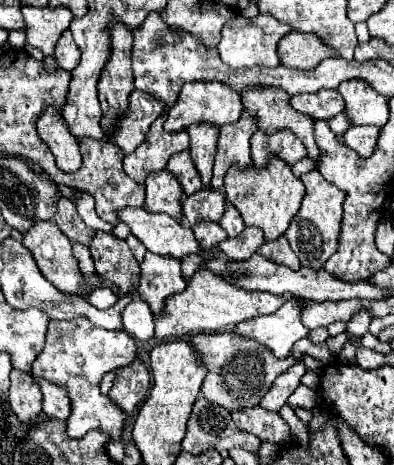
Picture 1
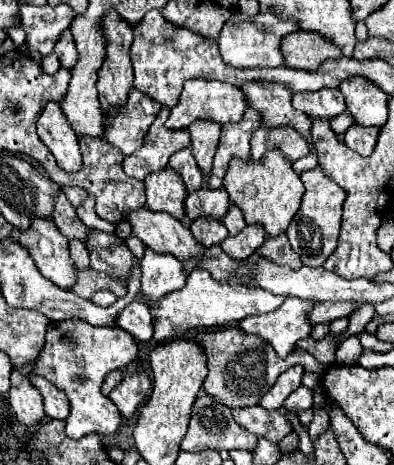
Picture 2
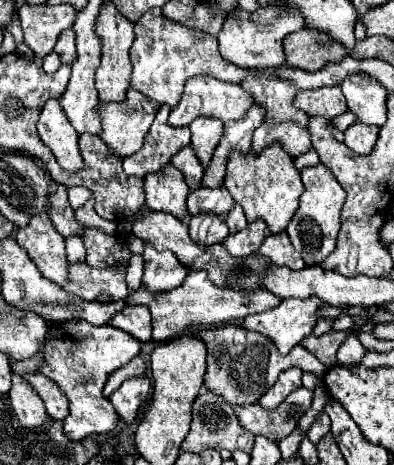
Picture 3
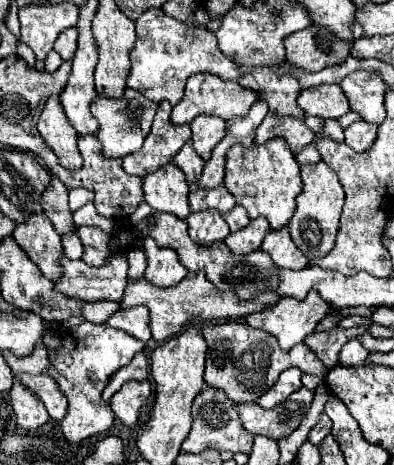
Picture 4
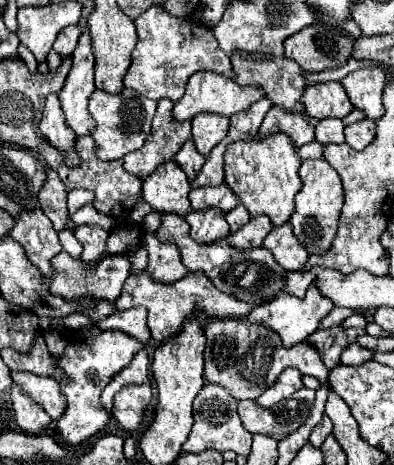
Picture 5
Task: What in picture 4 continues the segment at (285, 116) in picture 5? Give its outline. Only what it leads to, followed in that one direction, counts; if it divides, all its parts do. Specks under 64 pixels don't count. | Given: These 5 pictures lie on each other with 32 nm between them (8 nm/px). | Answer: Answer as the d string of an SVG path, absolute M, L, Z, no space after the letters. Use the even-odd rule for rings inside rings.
M268 114L264 118L264 122L256 128L254 144L260 146L260 144L264 144L264 142L268 142L272 138L284 138L288 148L294 154L298 154L302 148L312 144L312 130L302 120Z

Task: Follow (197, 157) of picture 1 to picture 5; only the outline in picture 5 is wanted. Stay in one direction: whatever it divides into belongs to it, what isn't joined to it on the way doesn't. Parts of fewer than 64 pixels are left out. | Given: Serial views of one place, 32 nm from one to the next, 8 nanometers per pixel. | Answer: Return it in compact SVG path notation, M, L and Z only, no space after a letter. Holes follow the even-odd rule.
M200 114L192 120L192 140L196 150L202 156L208 156L210 150L224 140L228 132L228 118L214 116L214 114Z

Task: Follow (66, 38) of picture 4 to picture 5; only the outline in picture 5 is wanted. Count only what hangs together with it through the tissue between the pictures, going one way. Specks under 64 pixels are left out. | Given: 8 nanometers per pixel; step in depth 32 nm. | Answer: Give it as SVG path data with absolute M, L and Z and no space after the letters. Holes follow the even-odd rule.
M68 26L64 32L60 32L60 36L54 42L54 50L62 56L68 58L72 56L76 44L78 44L78 36L80 36L80 26Z

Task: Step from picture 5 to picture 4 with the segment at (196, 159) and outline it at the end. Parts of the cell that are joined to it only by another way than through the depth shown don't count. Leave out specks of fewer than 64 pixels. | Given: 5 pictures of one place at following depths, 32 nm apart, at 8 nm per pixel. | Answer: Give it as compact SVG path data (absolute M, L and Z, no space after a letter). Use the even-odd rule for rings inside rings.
M184 144L184 148L174 156L172 160L184 174L186 174L186 182L190 186L194 186L198 180L200 180L200 174L202 174L202 168L204 168L204 162L200 162L200 158L196 156L192 144Z

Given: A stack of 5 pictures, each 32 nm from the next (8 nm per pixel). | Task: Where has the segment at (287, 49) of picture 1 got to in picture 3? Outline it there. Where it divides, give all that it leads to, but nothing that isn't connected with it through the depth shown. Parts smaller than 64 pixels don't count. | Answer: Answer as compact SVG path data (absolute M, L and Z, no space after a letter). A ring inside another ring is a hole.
M298 30L284 38L284 54L286 66L300 68L300 70L320 70L328 62L342 60L346 52L334 42L324 36L324 32L316 30Z

